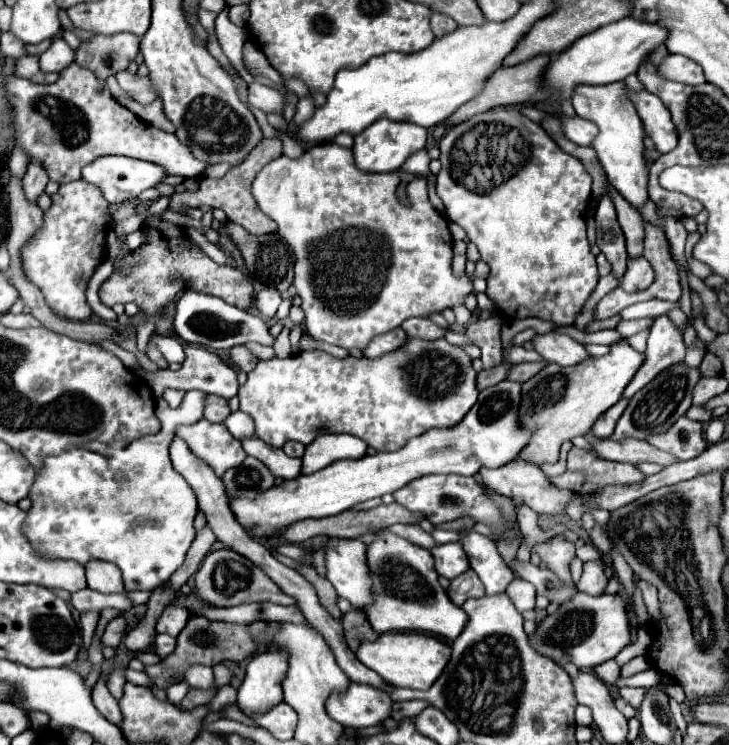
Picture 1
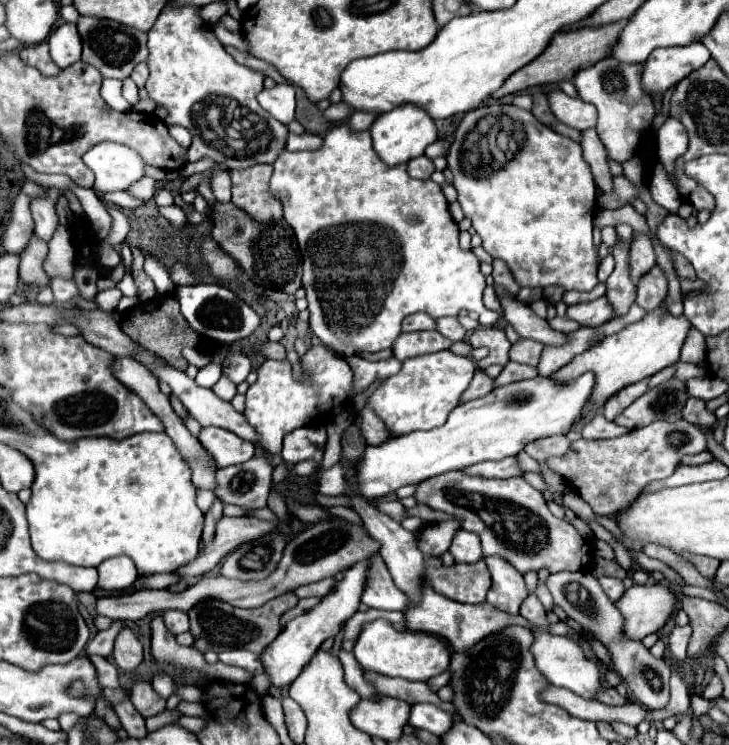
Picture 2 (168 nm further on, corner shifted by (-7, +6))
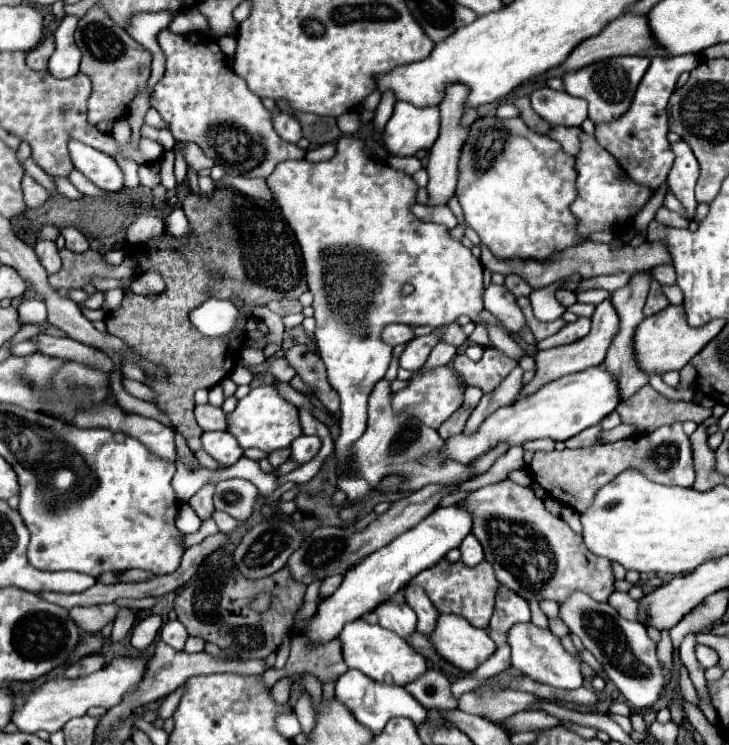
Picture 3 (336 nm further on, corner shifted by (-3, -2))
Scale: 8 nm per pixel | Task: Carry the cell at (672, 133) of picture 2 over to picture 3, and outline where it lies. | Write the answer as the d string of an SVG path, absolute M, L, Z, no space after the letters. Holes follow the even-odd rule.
M683 140L671 144L671 152L675 154L675 162L669 170L667 184L669 184L669 190L679 198L679 202L685 206L685 210L693 218L695 206L697 206L695 196L693 196L693 188L697 182L699 166L697 166L697 160L695 160L691 148Z

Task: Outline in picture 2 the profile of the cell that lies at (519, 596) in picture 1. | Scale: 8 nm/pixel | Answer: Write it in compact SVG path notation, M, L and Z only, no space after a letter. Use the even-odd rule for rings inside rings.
M529 596L523 606L521 606L521 616L529 622L531 632L533 632L533 644L531 644L531 654L535 658L535 664L539 672L549 680L553 686L567 688L575 694L581 694L583 698L593 698L595 692L601 688L601 672L593 660L589 660L581 648L581 644L575 638L567 636L555 636L547 630L549 620L543 604L537 600L537 596Z

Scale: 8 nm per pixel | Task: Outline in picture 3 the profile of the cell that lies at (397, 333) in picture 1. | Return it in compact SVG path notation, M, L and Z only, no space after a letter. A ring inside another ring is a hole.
M427 334L427 336L413 338L411 342L407 342L407 346L405 346L405 350L399 358L399 366L405 368L405 370L411 370L411 372L419 370L427 362L427 356L437 342L439 342L437 334Z

